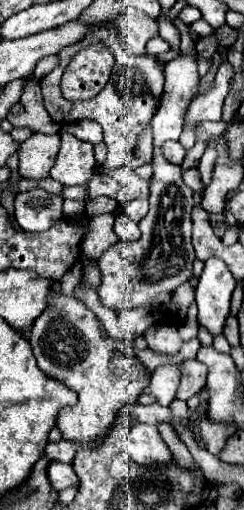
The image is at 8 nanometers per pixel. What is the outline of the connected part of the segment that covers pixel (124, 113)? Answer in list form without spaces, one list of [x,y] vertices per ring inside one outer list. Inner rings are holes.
[[[98,25],[94,27],[86,39],[82,39],[82,43],[76,43],[74,47],[66,47],[58,53],[60,63],[54,67],[54,71],[50,71],[42,81],[42,95],[44,95],[44,105],[50,113],[50,117],[54,121],[64,121],[64,123],[74,123],[80,119],[92,119],[96,123],[102,125],[104,129],[104,143],[108,147],[108,157],[104,161],[104,169],[120,169],[122,166],[130,165],[134,151],[138,149],[138,139],[140,135],[146,131],[152,115],[156,113],[156,107],[162,99],[164,93],[164,65],[152,55],[152,61],[146,61],[146,55],[134,55],[130,51],[124,51],[122,45],[118,43],[118,37],[114,37],[114,29],[110,29],[108,25]],[[88,43],[106,43],[108,49],[112,51],[116,63],[110,75],[110,81],[106,83],[106,87],[96,95],[96,99],[90,101],[66,101],[60,93],[60,77],[66,69],[66,65],[70,63],[70,59],[76,55],[76,51],[80,51],[84,45]]]

